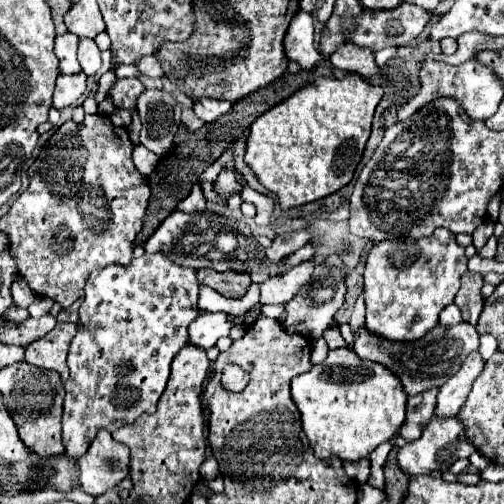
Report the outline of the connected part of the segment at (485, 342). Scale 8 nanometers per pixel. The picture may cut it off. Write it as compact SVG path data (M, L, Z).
M483 334L481 336L481 346L479 346L479 354L483 358L483 362L489 360L489 356L493 356L493 352L497 350L497 344L495 344L495 338L489 336L489 334Z

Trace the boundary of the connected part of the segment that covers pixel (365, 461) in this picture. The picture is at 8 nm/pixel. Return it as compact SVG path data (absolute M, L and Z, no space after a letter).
M361 458L357 462L345 462L343 470L345 470L345 474L351 480L355 480L355 482L367 482L369 480L369 466L371 466L369 458Z

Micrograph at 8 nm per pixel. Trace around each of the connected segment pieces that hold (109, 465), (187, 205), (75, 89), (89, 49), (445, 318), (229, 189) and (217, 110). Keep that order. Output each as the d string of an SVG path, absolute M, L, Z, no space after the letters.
M99 430L91 442L87 454L79 458L81 488L91 496L101 496L115 488L125 478L125 468L129 466L129 448L117 440L107 430Z
M193 184L189 196L177 204L177 210L181 212L203 212L205 210L205 196L199 184Z
M83 72L75 76L59 76L57 86L53 92L53 108L61 110L65 106L71 106L87 92L87 76Z
M91 38L79 40L79 62L81 62L81 68L87 76L95 74L101 68L101 52Z
M449 304L439 316L441 326L453 326L453 324L459 324L459 322L461 322L461 312L459 312L459 308L455 304Z
M223 168L221 174L219 174L217 180L215 180L215 190L217 190L223 198L227 198L227 196L233 194L233 192L239 194L239 188L241 188L241 184L239 184L239 180L237 180L237 172L235 172L233 168Z
M201 98L195 102L195 114L205 120L205 122L213 122L215 118L227 114L231 110L231 102L225 100L211 100L211 98Z

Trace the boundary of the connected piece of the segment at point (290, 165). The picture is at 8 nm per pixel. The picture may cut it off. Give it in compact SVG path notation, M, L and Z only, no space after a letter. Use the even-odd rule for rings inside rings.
M349 74L343 80L337 78L317 78L313 84L297 90L285 102L273 106L269 112L261 114L247 138L245 162L257 176L257 180L279 198L281 210L303 206L315 200L321 200L329 194L335 194L345 184L351 182L357 164L361 162L365 142L371 134L373 112L383 98L381 86L371 86L359 74Z

